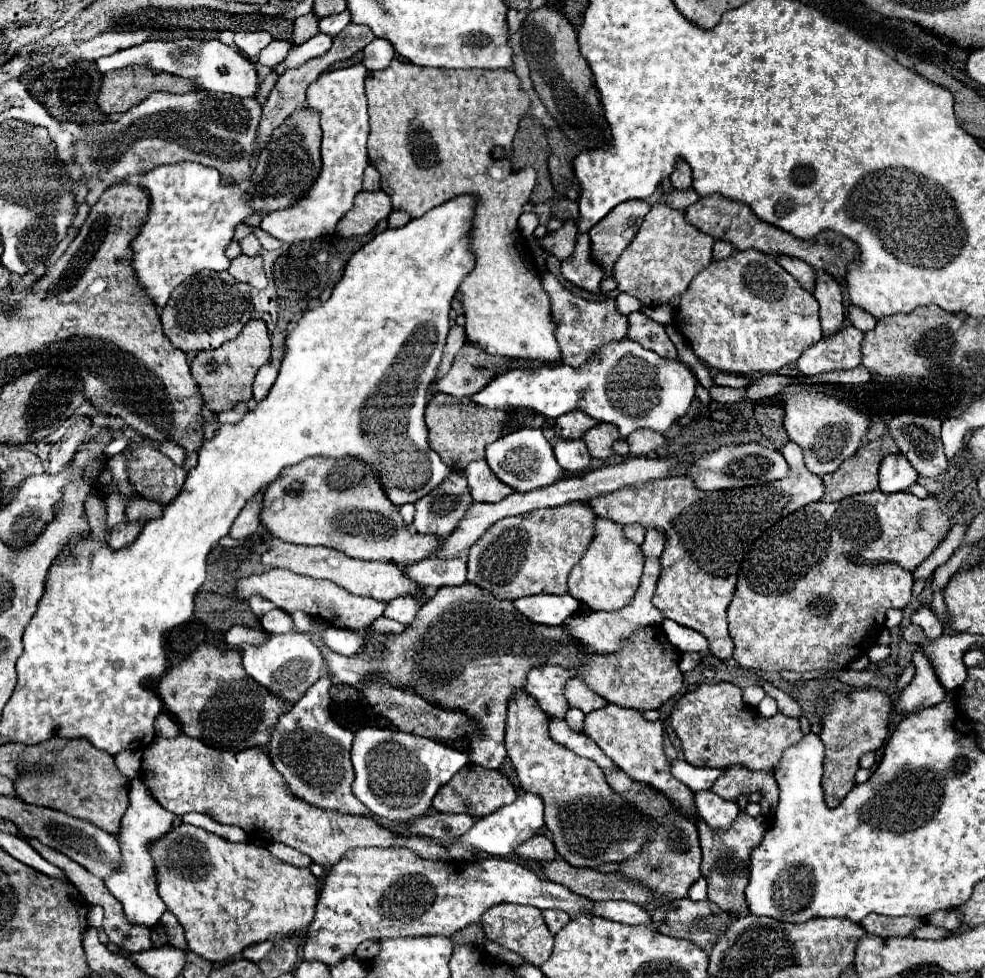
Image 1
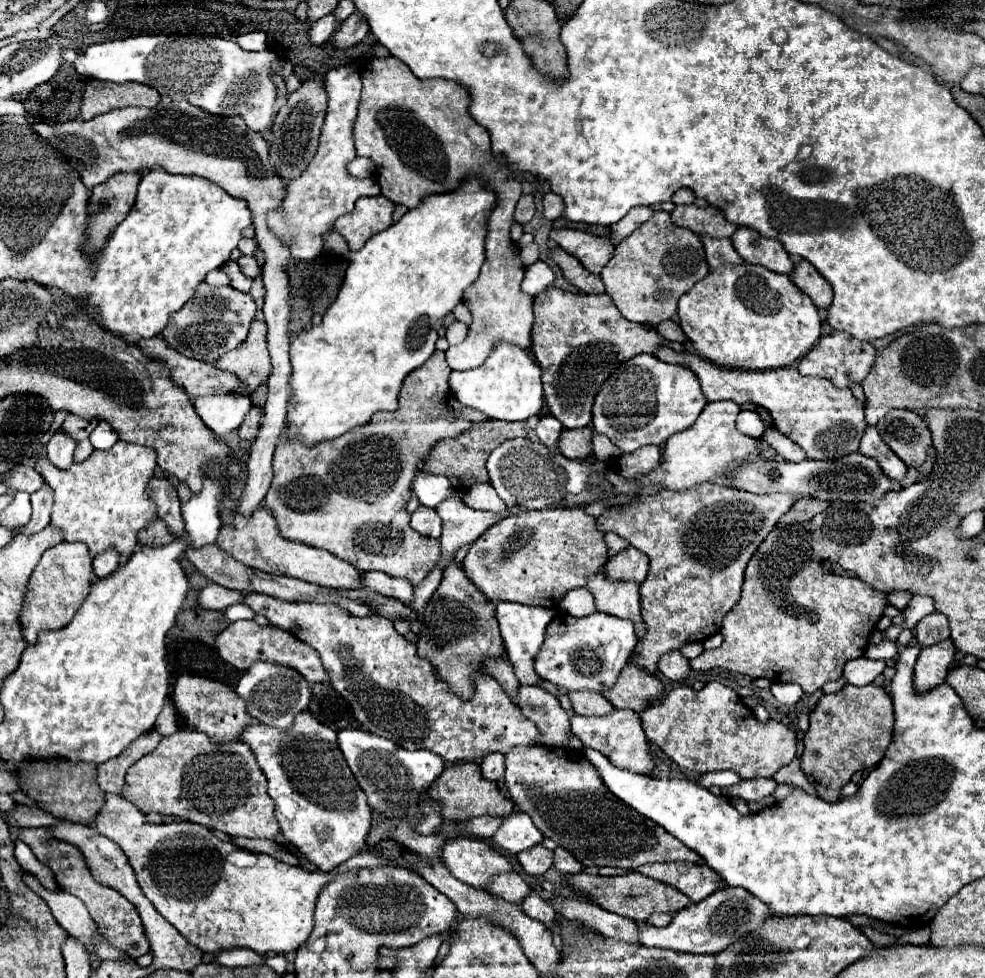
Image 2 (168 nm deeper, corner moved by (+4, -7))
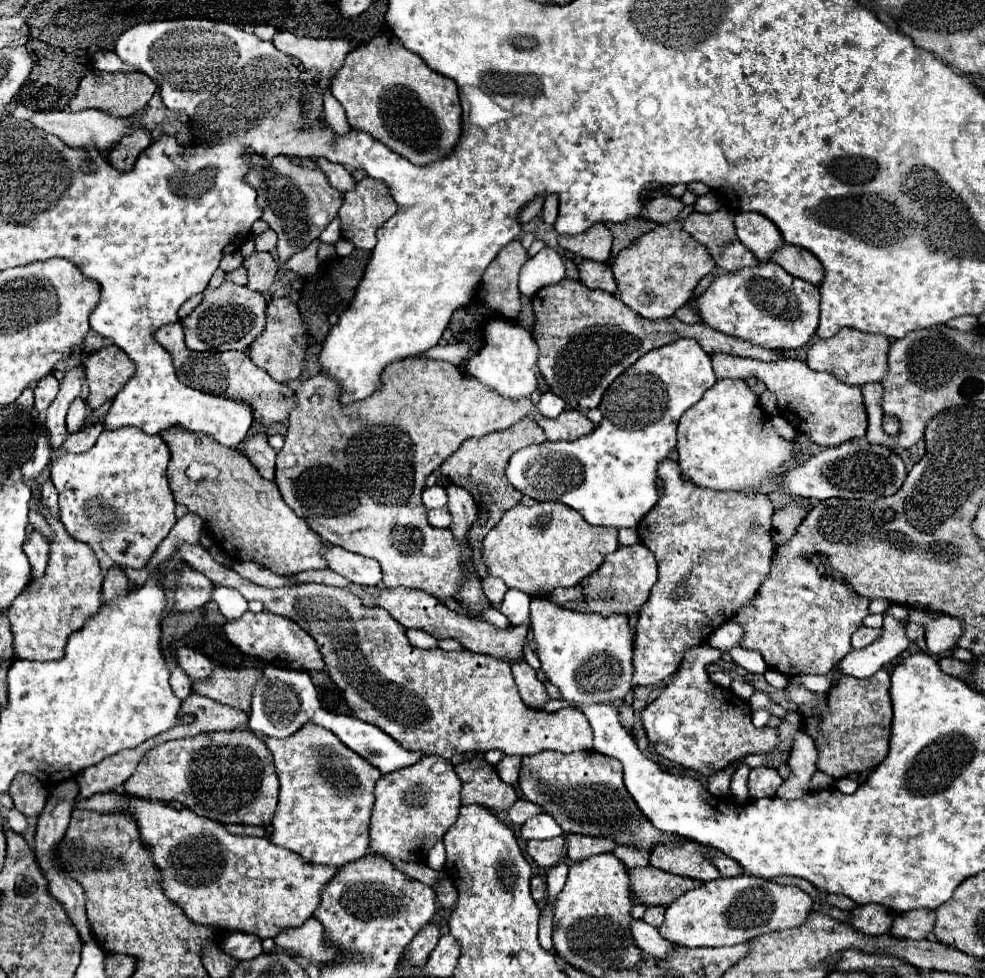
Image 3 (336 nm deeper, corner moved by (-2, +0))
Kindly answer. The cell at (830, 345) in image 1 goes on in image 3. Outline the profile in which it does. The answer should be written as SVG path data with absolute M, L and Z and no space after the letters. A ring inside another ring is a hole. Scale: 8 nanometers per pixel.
M840 329L834 337L826 341L816 341L808 349L808 367L814 371L826 371L836 375L840 381L848 385L864 385L864 383L880 383L888 375L888 359L890 341L882 335L862 333L858 329Z

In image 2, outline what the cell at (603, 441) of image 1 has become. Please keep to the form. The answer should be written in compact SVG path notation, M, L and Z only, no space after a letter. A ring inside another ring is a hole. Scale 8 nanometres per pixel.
M592 428L580 430L562 430L560 452L572 460L586 460L592 454Z

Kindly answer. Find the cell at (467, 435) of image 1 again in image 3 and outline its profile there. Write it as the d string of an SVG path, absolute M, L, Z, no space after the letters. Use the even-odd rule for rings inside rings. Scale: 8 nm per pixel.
M524 417L522 421L514 423L510 429L506 431L496 431L496 433L488 433L484 437L478 439L468 439L462 443L462 447L448 457L440 471L444 477L448 477L450 481L454 481L456 485L468 489L476 501L478 511L488 511L488 519L476 519L474 525L470 527L470 545L480 551L482 549L482 541L486 537L486 533L502 519L502 515L520 503L522 493L518 493L518 489L514 489L508 481L506 481L506 465L512 457L512 453L516 453L518 449L524 449L528 445L538 445L544 443L546 435L544 431L534 423L534 419Z

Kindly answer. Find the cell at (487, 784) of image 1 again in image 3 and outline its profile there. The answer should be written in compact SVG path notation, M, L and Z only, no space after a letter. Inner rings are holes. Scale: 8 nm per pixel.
M482 757L462 761L456 765L456 773L462 779L462 805L476 803L492 811L506 811L518 799L514 787L506 785Z

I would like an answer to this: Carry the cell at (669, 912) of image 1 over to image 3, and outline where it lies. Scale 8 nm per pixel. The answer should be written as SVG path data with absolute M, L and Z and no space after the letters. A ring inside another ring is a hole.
M648 907L642 919L644 919L646 923L654 925L654 927L660 927L662 921L664 921L664 911L666 911L664 907Z

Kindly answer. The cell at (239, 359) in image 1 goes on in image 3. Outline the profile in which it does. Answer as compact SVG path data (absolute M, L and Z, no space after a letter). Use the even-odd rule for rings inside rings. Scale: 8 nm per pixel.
M274 297L268 303L268 319L266 319L266 329L264 333L250 345L248 355L258 365L260 369L268 371L276 381L280 383L296 383L298 377L304 371L304 361L308 353L308 327L304 323L304 317L300 315L300 309L296 301L290 301L286 297Z

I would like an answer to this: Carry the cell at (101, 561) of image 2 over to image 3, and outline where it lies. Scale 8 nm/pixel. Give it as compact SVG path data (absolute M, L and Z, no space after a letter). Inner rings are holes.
M118 567L108 569L104 577L104 587L102 587L102 603L110 603L112 599L126 595L128 589L130 589L130 583L126 573Z

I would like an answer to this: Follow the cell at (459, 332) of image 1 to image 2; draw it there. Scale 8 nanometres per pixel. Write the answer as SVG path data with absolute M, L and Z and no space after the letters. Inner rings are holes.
M434 352L404 380L400 408L394 414L378 412L366 426L346 432L346 436L334 438L330 442L320 442L314 448L304 448L296 440L282 436L274 454L274 480L264 498L264 506L270 508L272 516L276 518L280 536L286 536L286 540L292 542L324 548L334 556L354 564L362 572L380 570L388 576L404 576L414 586L420 584L440 556L440 542L434 538L424 538L410 528L406 500L410 498L412 476L438 440L466 432L472 422L488 420L488 416L482 412L458 404L448 388L450 372L452 370L444 360L444 352Z

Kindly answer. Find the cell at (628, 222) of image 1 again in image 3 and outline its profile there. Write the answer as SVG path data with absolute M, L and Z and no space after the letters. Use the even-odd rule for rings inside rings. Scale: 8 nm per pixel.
M662 195L662 197L656 197L646 203L642 217L656 221L656 223L670 223L670 221L678 219L678 215L682 211L684 211L684 205L680 199L676 199L672 195Z

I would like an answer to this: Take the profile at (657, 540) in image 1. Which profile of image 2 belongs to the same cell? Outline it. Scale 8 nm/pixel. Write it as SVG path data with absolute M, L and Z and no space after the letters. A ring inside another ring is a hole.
M628 546L624 552L612 556L606 564L606 574L612 578L624 578L624 580L636 580L644 582L650 568L650 560L646 554L642 554L638 548Z

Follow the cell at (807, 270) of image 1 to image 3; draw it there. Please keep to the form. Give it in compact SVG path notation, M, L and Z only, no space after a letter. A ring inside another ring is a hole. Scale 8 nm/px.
M736 213L734 223L742 245L746 245L760 261L768 261L774 249L784 243L780 231L768 217L762 217L762 213Z

